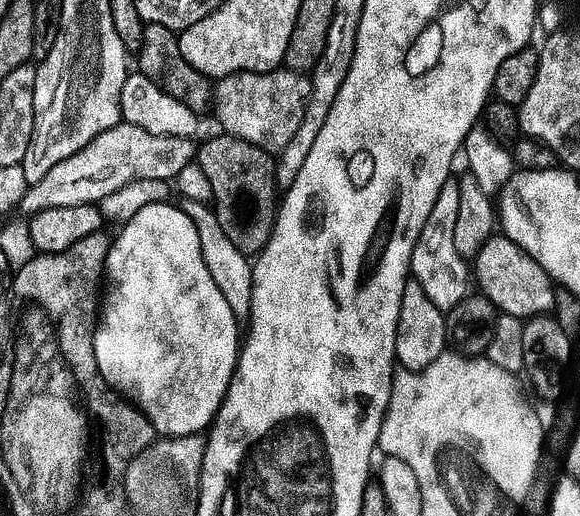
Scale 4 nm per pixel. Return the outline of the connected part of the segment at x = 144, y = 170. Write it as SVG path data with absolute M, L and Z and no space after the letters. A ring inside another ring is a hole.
M126 122L101 133L97 139L84 146L79 153L55 166L46 178L30 187L19 207L20 213L34 216L45 210L101 204L109 196L119 192L136 180L159 180L170 183L181 174L183 167L189 166L196 159L196 145L192 139L157 137L146 129Z

